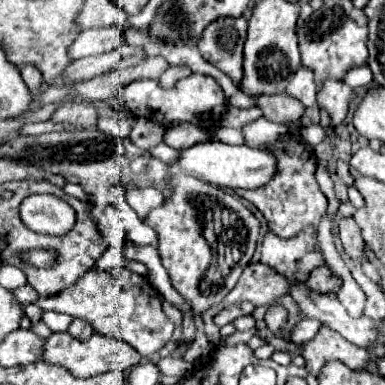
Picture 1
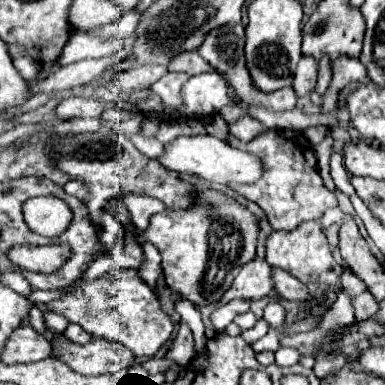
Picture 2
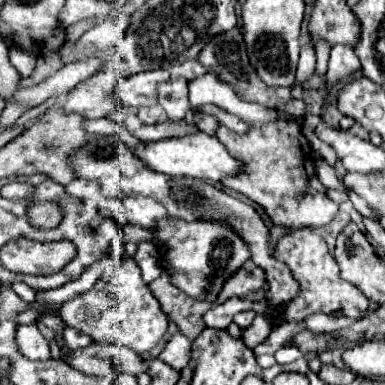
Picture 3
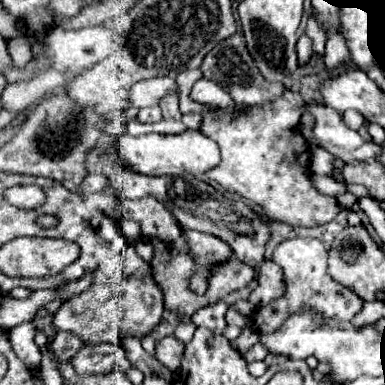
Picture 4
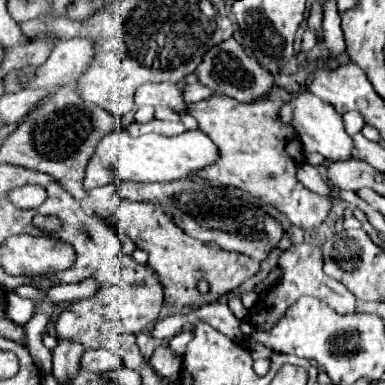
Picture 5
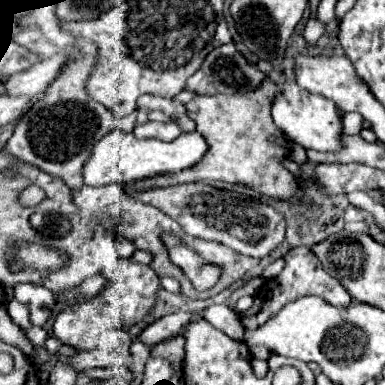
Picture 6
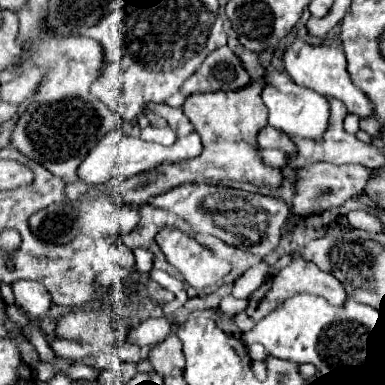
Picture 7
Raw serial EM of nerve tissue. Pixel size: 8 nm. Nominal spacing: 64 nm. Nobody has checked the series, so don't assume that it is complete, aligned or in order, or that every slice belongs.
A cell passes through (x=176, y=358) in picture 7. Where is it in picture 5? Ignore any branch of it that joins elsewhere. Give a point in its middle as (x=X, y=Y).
(x=178, y=344)

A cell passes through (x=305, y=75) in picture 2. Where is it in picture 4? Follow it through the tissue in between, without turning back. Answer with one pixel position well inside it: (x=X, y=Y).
(x=305, y=50)

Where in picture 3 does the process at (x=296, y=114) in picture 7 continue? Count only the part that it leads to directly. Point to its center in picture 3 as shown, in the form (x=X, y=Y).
(x=357, y=155)

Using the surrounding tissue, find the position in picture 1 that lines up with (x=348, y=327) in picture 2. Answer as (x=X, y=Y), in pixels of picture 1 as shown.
(x=348, y=327)

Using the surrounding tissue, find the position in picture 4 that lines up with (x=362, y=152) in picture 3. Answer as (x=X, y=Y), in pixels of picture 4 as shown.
(x=367, y=149)

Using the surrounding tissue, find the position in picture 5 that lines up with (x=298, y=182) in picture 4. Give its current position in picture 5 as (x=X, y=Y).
(x=300, y=184)

